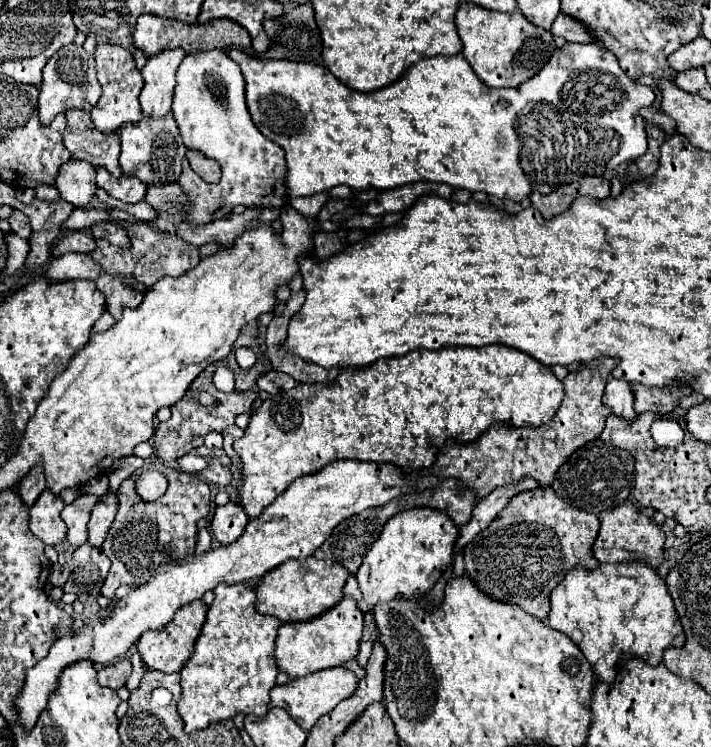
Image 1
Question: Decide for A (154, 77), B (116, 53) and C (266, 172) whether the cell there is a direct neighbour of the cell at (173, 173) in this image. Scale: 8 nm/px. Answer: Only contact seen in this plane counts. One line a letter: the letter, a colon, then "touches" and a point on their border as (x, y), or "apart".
A: touches (156, 117)
B: touches (129, 122)
C: touches (178, 129)

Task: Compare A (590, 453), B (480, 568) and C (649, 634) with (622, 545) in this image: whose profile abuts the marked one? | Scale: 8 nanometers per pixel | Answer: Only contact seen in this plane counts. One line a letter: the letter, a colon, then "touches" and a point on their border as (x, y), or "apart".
A: touches (615, 506)
B: touches (595, 540)
C: touches (630, 561)

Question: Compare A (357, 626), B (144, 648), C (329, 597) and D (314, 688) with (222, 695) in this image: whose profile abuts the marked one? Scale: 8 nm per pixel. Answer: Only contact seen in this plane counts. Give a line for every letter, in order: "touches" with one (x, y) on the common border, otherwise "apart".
A: touches (275, 646)
B: touches (196, 639)
C: touches (263, 613)
D: touches (269, 692)

